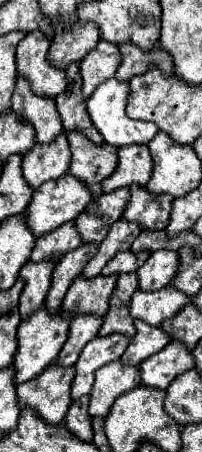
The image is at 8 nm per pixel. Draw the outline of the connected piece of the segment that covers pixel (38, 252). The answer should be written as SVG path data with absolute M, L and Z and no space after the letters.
M73 220L69 224L63 224L61 228L57 228L57 232L49 232L49 236L41 236L41 240L35 242L35 248L31 252L31 260L45 260L45 258L53 258L57 254L67 254L73 248L81 246L81 234L77 232Z

